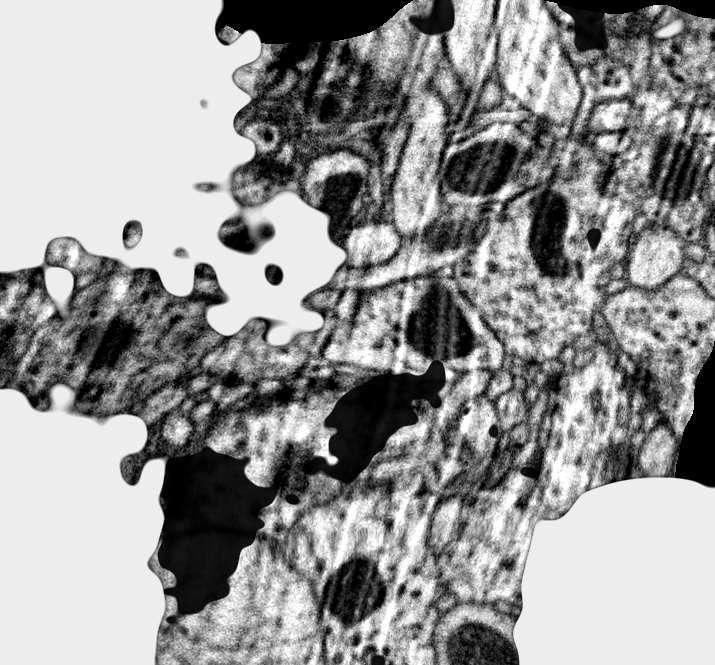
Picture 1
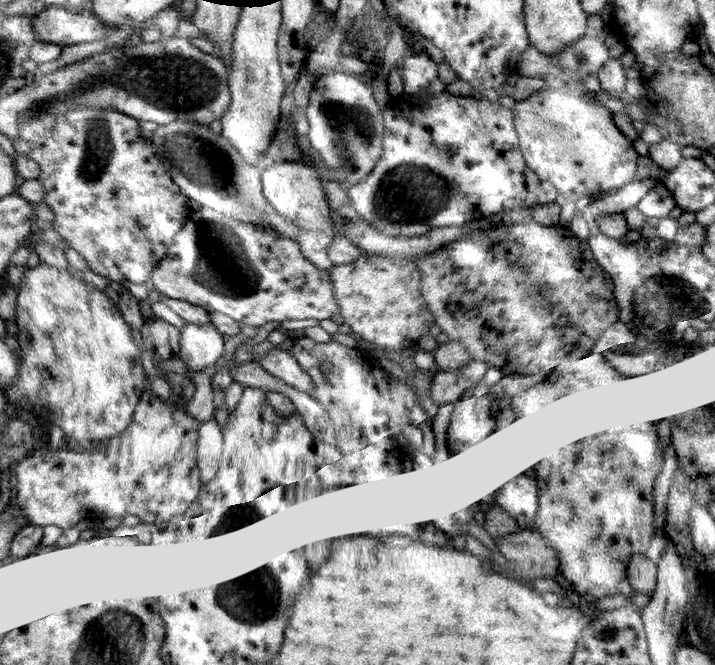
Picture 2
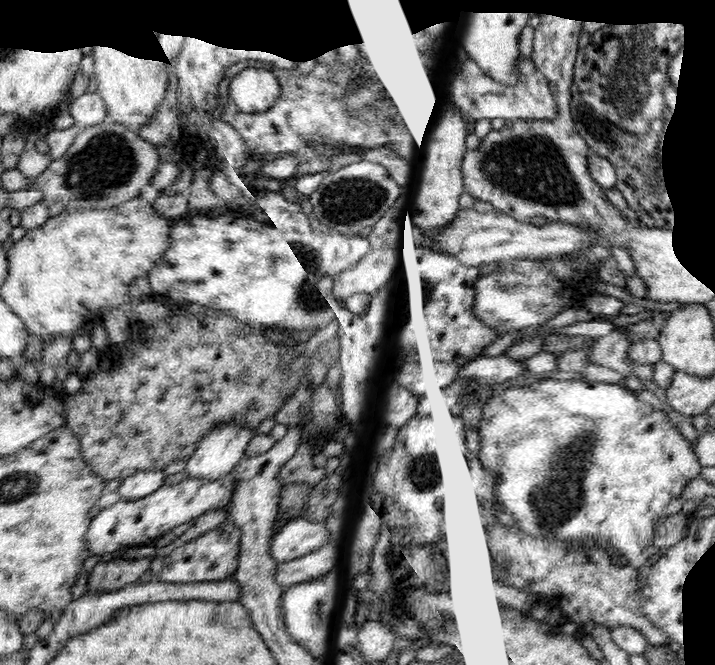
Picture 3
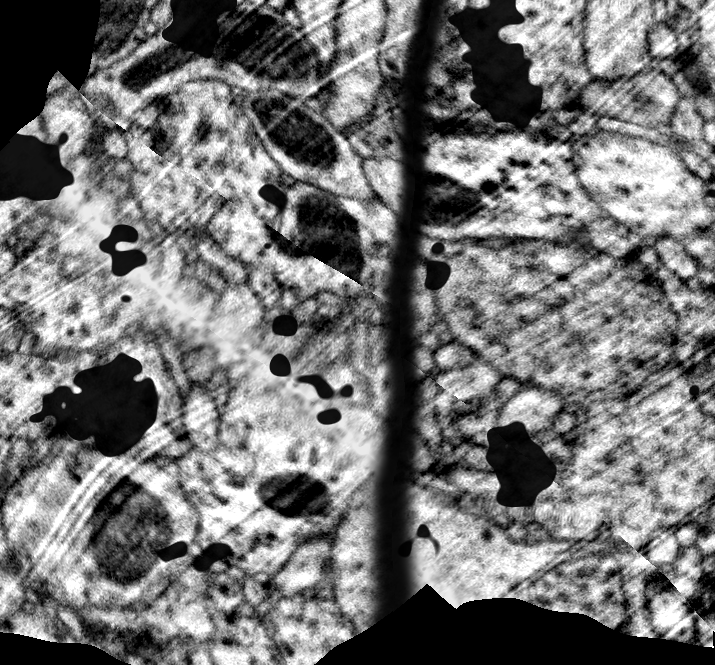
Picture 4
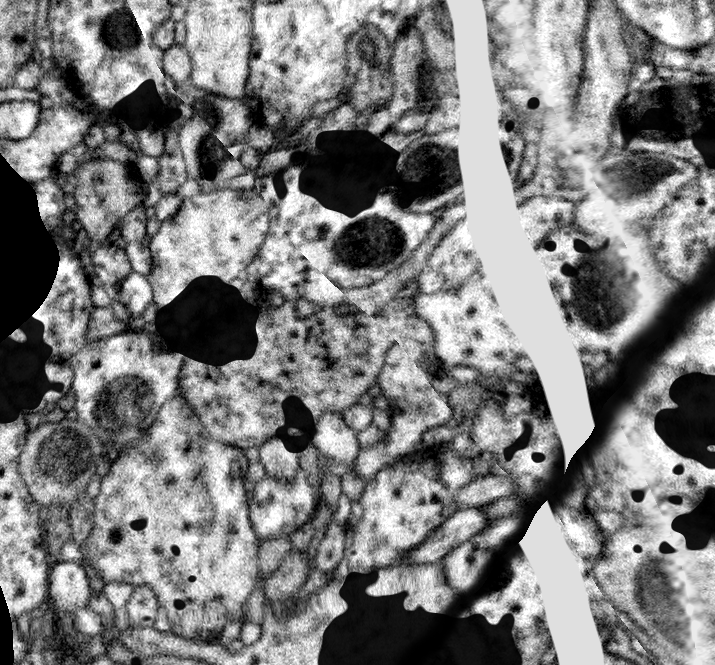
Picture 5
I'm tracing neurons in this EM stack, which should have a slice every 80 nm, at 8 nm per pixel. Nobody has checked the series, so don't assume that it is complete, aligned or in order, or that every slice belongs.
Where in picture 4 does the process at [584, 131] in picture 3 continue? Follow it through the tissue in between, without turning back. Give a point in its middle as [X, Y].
[109, 20]

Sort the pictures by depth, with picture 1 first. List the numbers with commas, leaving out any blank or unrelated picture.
1, 2, 4, 5, 3

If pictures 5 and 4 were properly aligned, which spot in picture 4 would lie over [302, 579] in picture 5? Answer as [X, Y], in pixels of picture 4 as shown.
[451, 479]

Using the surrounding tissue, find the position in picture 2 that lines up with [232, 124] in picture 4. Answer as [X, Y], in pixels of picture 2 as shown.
[129, 153]

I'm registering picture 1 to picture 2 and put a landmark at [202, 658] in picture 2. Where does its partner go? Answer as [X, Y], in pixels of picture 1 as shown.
[391, 659]

